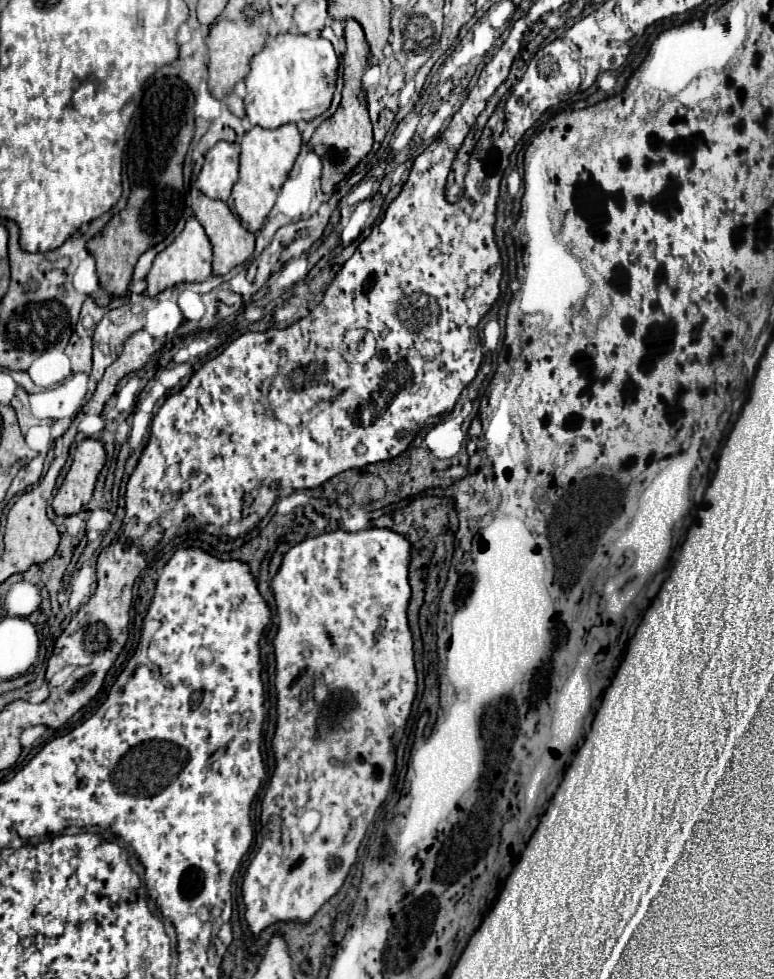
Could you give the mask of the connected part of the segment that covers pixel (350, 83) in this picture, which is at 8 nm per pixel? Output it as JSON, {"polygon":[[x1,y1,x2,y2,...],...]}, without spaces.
{"polygon":[[347,20,345,22,345,54,343,54,343,98,341,98,341,106,339,110,327,118,311,136,309,140,309,150,313,150,321,162,323,162,323,176,321,176,321,184,323,184,323,192,331,194,335,184,339,180,345,178,345,174,349,174,363,156,369,154,371,146,373,146,373,130,371,130,371,122,369,122,369,114,367,114,367,102,361,94,361,76,367,68,367,56,369,56,369,46,365,42,363,36,363,28,359,26,357,20]]}

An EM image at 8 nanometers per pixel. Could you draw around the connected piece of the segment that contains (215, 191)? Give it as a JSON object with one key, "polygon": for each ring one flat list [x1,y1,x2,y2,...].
{"polygon":[[217,142,207,154,197,176,197,188,215,200,227,200,238,180,240,146,238,143]]}

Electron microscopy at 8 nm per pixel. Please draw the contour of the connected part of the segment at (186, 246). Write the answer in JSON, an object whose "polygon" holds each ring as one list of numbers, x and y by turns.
{"polygon":[[189,218,183,232,163,252,155,256,153,266,145,278,147,280,145,294,153,298,165,288,171,288,183,282,205,282,207,278,211,278,211,244,203,226,195,218]]}

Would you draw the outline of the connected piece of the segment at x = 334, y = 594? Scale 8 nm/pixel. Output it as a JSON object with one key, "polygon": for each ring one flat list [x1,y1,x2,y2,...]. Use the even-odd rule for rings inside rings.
{"polygon":[[369,528,369,530,361,530,361,532,335,530,335,532,327,532,327,534,321,534,321,536,303,540,301,544,293,546,293,548,285,554,283,564,281,564,277,576,275,576,273,582,271,582,271,588,273,588,273,594,275,594,275,602,277,602,277,614,279,614,279,630,277,630,277,636,275,636,275,660,277,660,277,676,275,676,275,688,277,688,277,730,275,730,275,736,273,736,273,750,275,750,275,756,277,756,277,768,275,768,275,772,273,772,273,776,271,776,271,782,269,782,269,788,267,788,267,792,265,792,265,798,263,798,263,812,261,812,261,824,263,824,263,828,271,828,271,830,267,832,267,836,265,836,265,840,263,840,259,852,257,852,255,858,251,860,251,864,249,864,247,872,245,872,245,878,243,878,243,900,245,900,245,906,247,906,247,910,245,910,245,918,247,918,249,930,251,930,253,934,259,934,263,928,267,928,269,924,279,922,279,920,299,920,299,922,307,922,307,920,309,920,309,918,323,906,323,902,327,902,327,900,341,888,341,884,345,882,345,878,347,878,347,874,349,874,351,864,353,864,355,858,357,858,357,848,359,848,359,844,361,844,361,840,363,840,363,836,365,836,365,832,367,832,367,826,373,822,375,812,379,810,379,806,383,804,383,800,387,798,392,790,391,779,395,772,395,746,399,744,399,740,401,740,401,736,403,736,403,730,405,730,405,724,407,724,407,718,409,718,409,714,411,714,411,706,413,706,413,700,415,700,417,694,417,675,414,662,413,640,411,640,411,632,409,632,409,626,407,626,407,604,409,604,409,598,411,598,411,588,409,588,409,582,407,582,409,550,411,550,409,542,407,542,401,534,397,534,397,532,393,532,393,530,381,530,381,528],[341,688,345,688,346,691,342,693,338,705,338,720,347,721,337,720,337,723,332,728,331,732,329,732,327,736,321,737,318,735,317,726,315,726,315,724,317,724,317,716,319,716,319,702,323,702,323,700,331,694,331,690,341,690],[307,812,317,812,317,814,319,814,319,822,317,822,315,828,307,828,307,826,303,826,303,822,305,822,303,818,305,818],[333,858,339,860,337,866,333,866]]}

